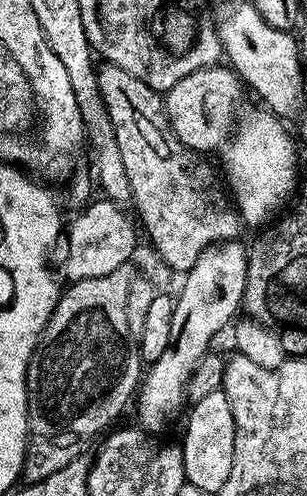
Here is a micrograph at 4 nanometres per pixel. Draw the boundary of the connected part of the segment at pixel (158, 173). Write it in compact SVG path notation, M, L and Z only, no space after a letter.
M103 61L97 67L97 85L101 97L105 101L109 113L109 120L113 125L113 132L117 137L121 158L128 173L129 185L132 186L133 205L139 209L138 220L141 227L147 230L155 251L178 273L186 273L197 265L197 259L205 249L217 243L230 243L238 240L241 220L234 202L225 190L224 180L220 172L206 163L204 156L198 151L189 149L176 137L167 116L167 105L164 96L153 90L141 77L133 77L126 69Z

